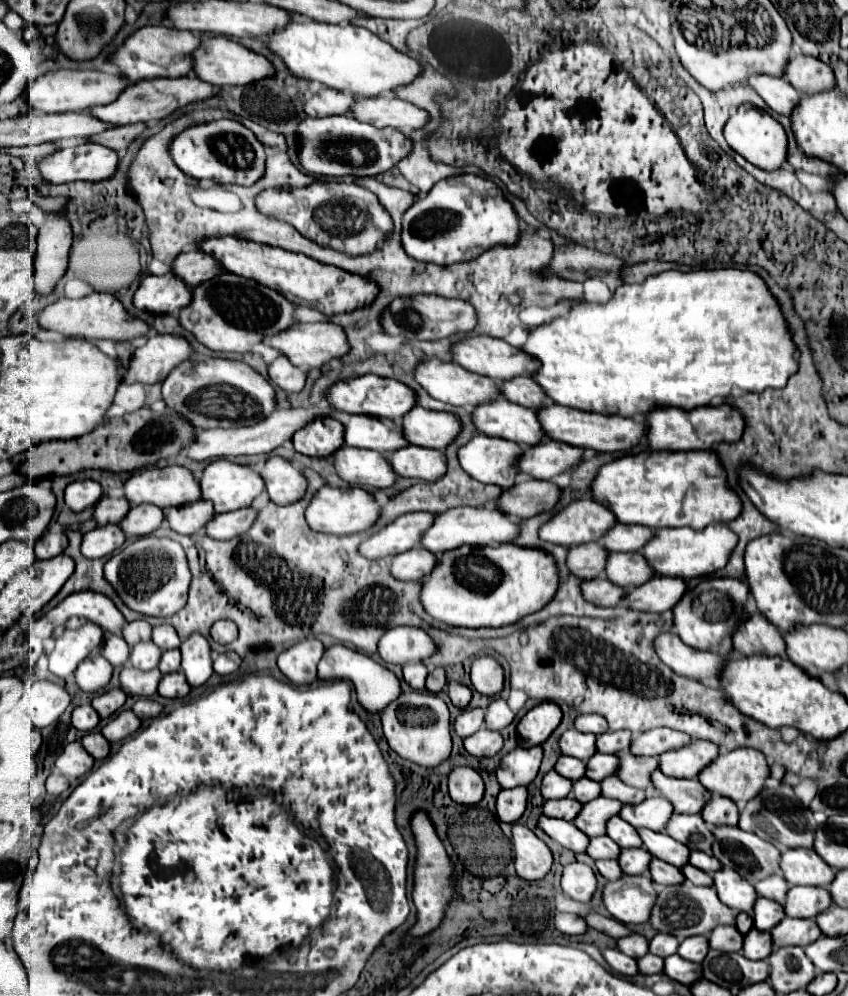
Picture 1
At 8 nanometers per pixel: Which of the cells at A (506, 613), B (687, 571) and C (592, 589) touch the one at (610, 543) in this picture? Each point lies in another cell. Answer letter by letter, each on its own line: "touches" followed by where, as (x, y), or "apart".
A: apart
B: touches (647, 541)
C: apart

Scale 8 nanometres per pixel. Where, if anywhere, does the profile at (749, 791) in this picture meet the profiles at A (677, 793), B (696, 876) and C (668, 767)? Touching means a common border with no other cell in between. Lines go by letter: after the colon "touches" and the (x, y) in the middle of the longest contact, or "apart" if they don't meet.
A: touches (703, 785)
B: apart
C: touches (707, 763)

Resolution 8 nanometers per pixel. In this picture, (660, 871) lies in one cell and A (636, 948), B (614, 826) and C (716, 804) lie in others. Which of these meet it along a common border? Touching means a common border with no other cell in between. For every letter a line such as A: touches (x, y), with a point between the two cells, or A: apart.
A: apart
B: apart
C: apart

